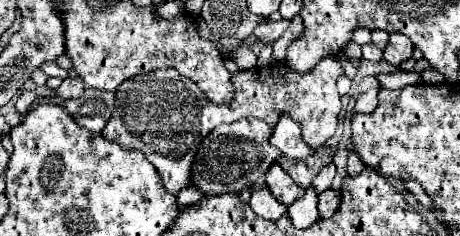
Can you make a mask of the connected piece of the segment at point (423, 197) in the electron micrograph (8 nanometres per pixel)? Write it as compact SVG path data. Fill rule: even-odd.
M405 180L403 181L403 185L416 199L418 199L418 201L420 201L420 203L422 203L422 205L424 205L426 210L429 211L434 209L431 198L428 196L428 193L420 187L420 183L414 180Z

